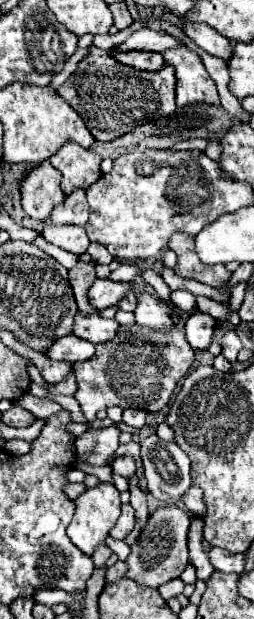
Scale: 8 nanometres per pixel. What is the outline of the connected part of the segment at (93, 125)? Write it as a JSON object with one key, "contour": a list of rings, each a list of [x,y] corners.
{"contour":[[[92,46],[76,72],[58,88],[58,94],[82,116],[86,128],[96,140],[110,142],[136,126],[174,114],[174,86],[174,70],[168,64],[158,74],[144,74],[142,70],[120,66],[106,50]]]}

